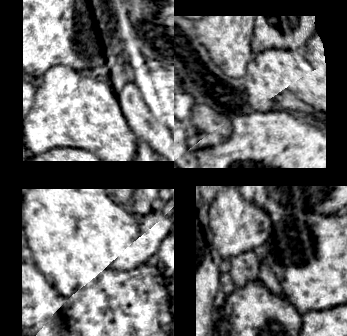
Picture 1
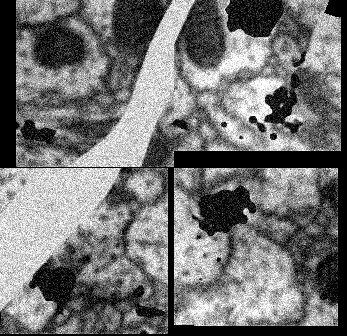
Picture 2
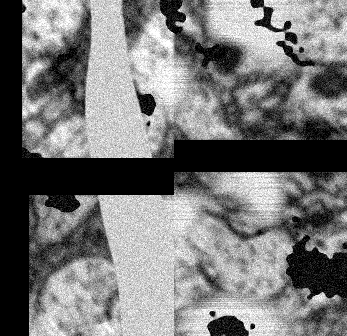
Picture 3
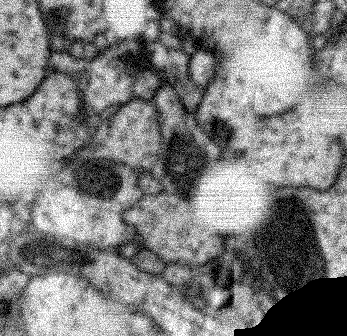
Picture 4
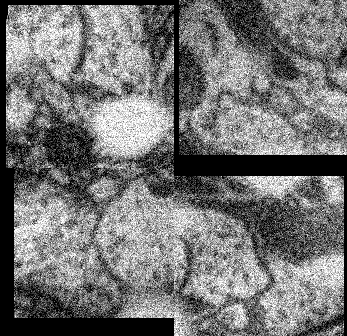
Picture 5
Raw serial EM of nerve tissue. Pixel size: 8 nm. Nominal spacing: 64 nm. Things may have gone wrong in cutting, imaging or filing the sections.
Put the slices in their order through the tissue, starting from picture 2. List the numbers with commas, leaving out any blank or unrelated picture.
2, 1, 3, 5, 4

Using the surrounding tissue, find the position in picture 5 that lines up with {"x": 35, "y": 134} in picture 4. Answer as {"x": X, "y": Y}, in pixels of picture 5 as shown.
{"x": 118, "y": 53}

